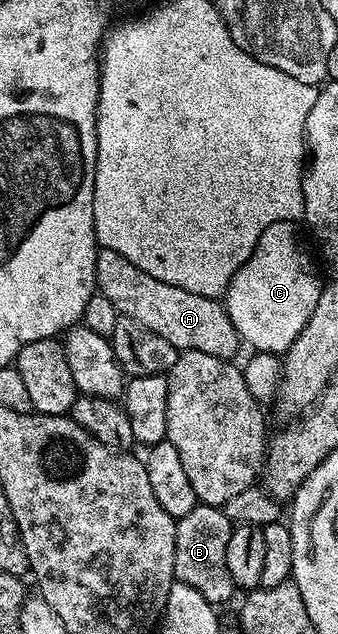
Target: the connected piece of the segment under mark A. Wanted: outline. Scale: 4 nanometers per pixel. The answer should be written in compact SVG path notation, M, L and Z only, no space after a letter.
M98 248L95 275L96 292L107 295L107 299L115 303L120 316L135 319L135 323L147 327L147 331L163 335L163 339L178 351L204 351L228 361L236 358L237 348L242 348L243 342L235 331L235 323L231 323L224 304L216 297L204 297L183 291L183 287L171 287L171 283L163 283L163 279L154 279L139 271L135 263L123 259L119 251L110 249Z

